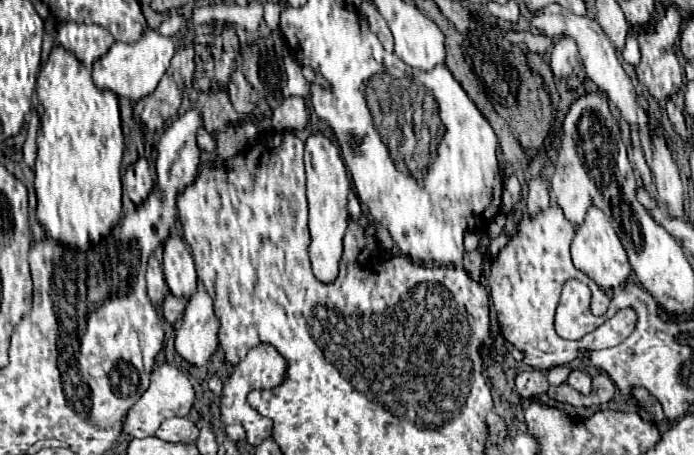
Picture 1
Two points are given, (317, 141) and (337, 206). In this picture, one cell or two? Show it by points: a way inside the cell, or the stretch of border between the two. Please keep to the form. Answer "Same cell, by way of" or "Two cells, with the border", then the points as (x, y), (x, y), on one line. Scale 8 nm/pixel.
Same cell, by way of (325, 175)

